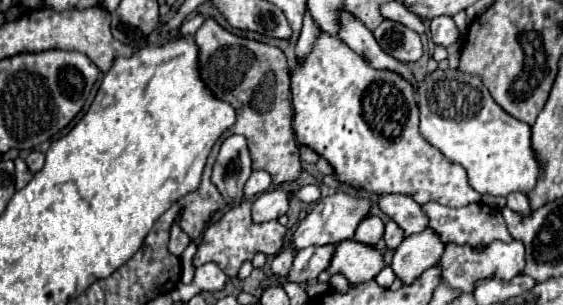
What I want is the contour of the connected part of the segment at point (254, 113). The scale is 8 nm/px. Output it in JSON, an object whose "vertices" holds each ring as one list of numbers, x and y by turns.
{"vertices":[[208,18,198,28,194,40,200,48,202,80,220,100,226,100,236,108,236,124,228,128,220,140,232,134,246,136,254,170,270,172,274,184,296,180,302,166,292,130,290,68,284,52,278,46,232,34,214,18]]}

